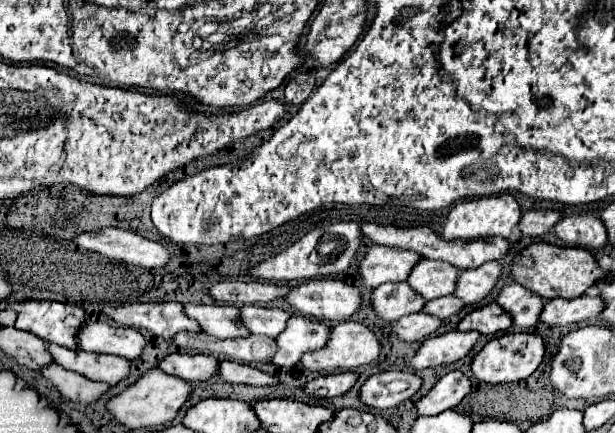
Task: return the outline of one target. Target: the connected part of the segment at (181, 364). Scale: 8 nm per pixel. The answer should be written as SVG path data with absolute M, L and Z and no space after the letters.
M167 355L161 363L159 369L181 377L185 381L207 381L211 377L215 377L219 373L219 359L215 359L213 355Z

